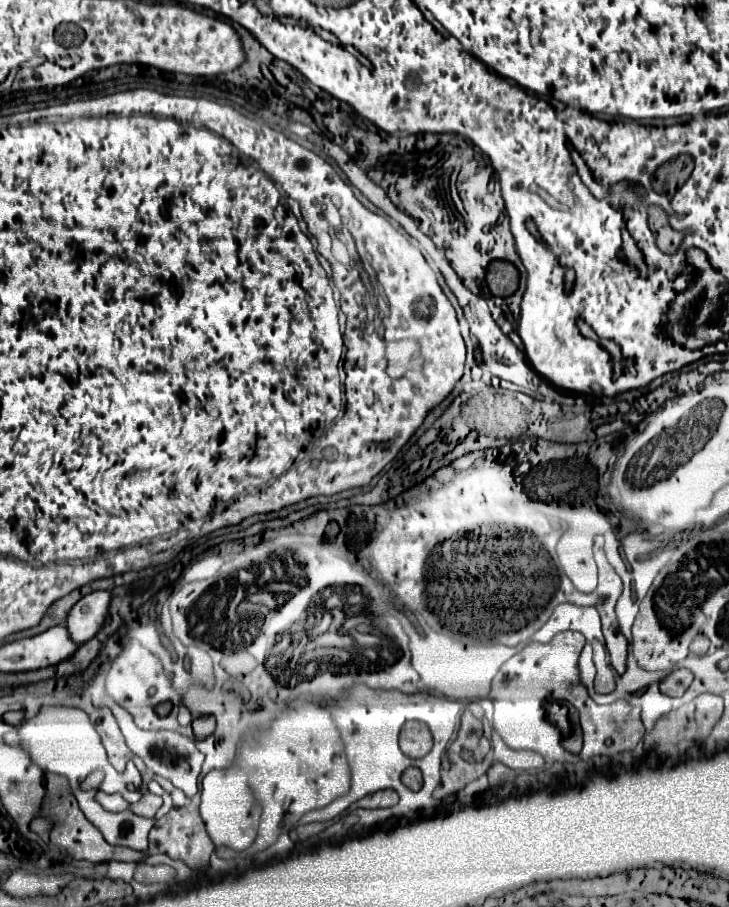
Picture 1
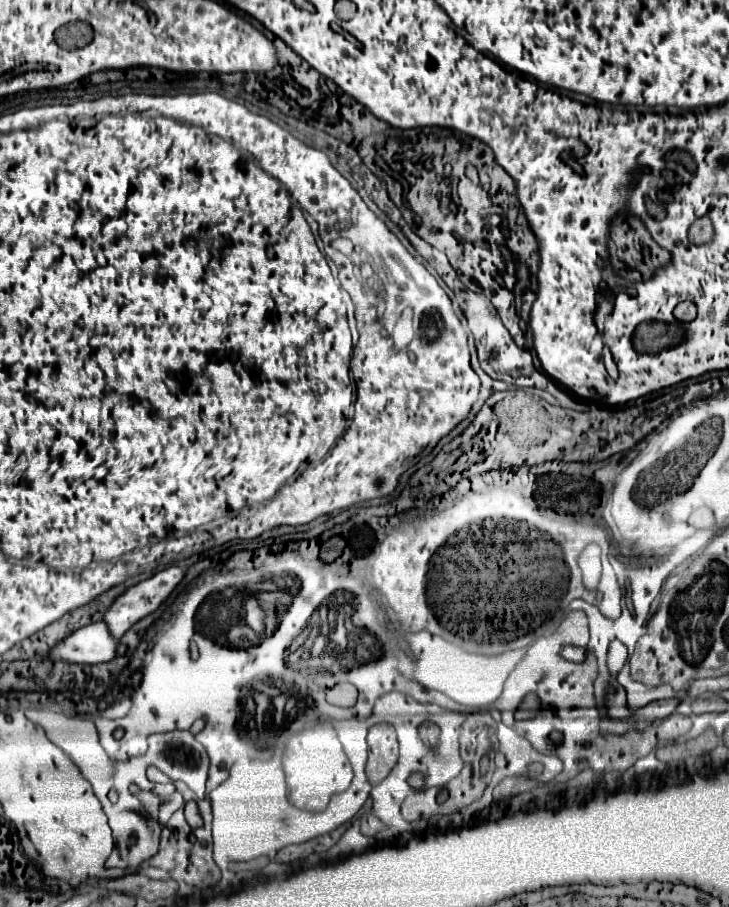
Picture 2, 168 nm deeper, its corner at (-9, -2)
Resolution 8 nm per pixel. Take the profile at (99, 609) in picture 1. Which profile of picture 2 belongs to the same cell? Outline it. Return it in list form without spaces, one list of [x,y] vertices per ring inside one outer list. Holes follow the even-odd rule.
[[[173,566],[163,572],[157,572],[149,580],[127,588],[121,596],[113,600],[113,604],[103,614],[103,622],[109,626],[109,632],[115,638],[121,638],[137,620],[155,612],[159,604],[175,590],[181,578],[183,570]]]

